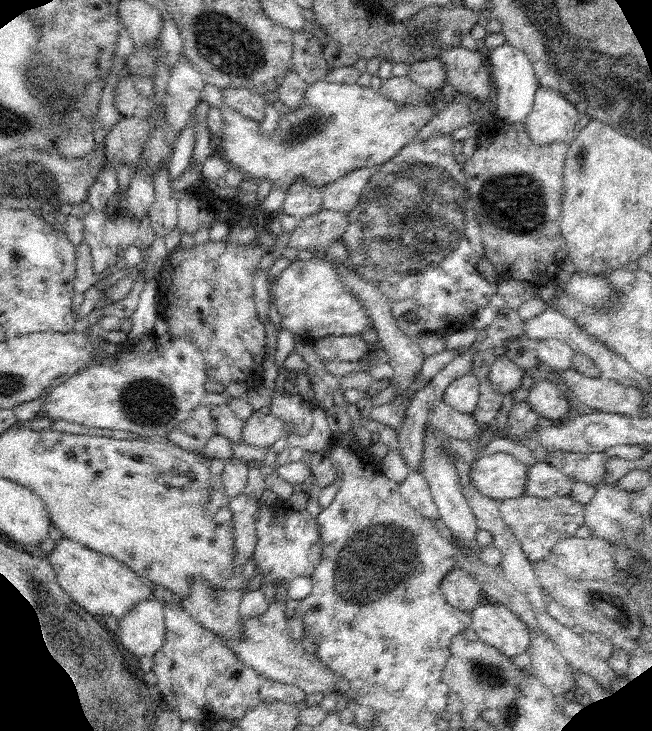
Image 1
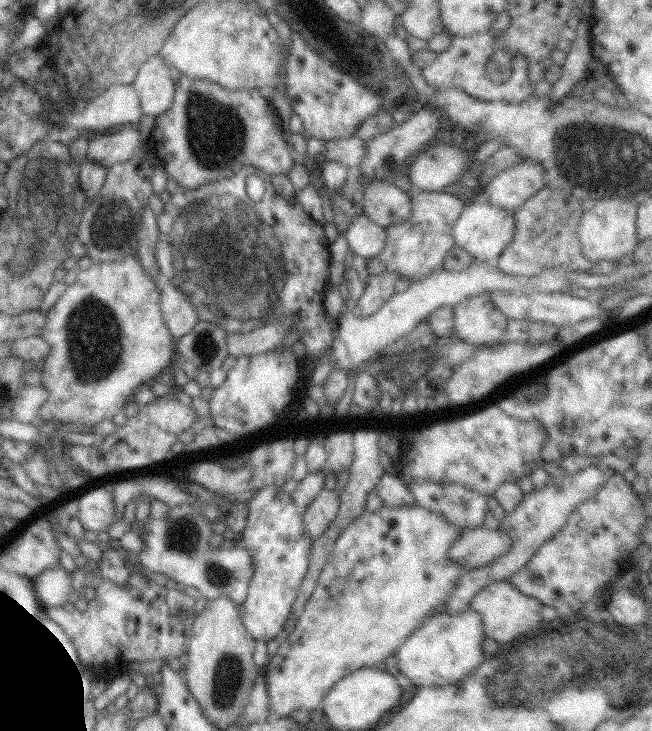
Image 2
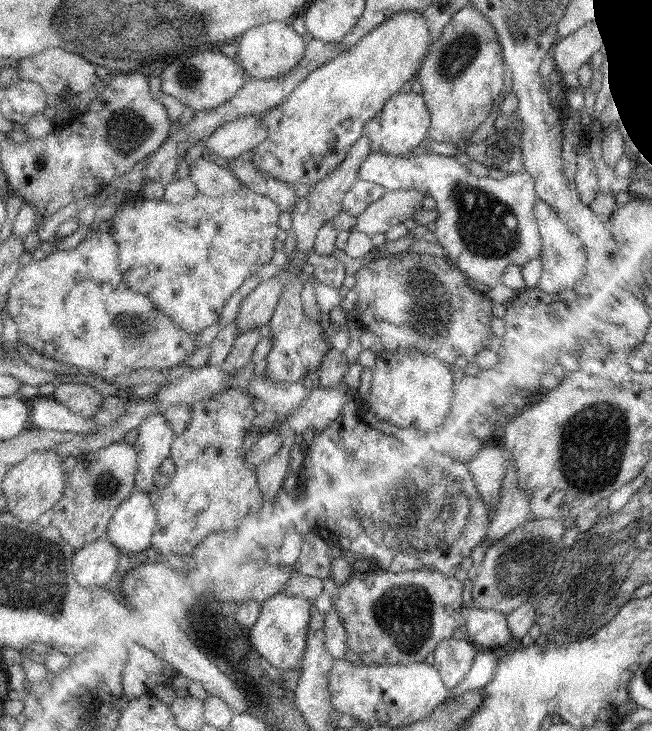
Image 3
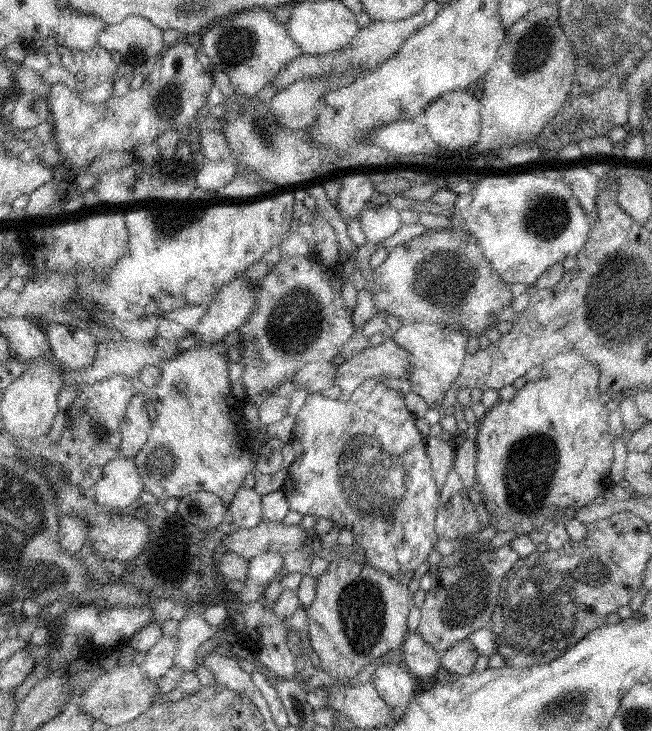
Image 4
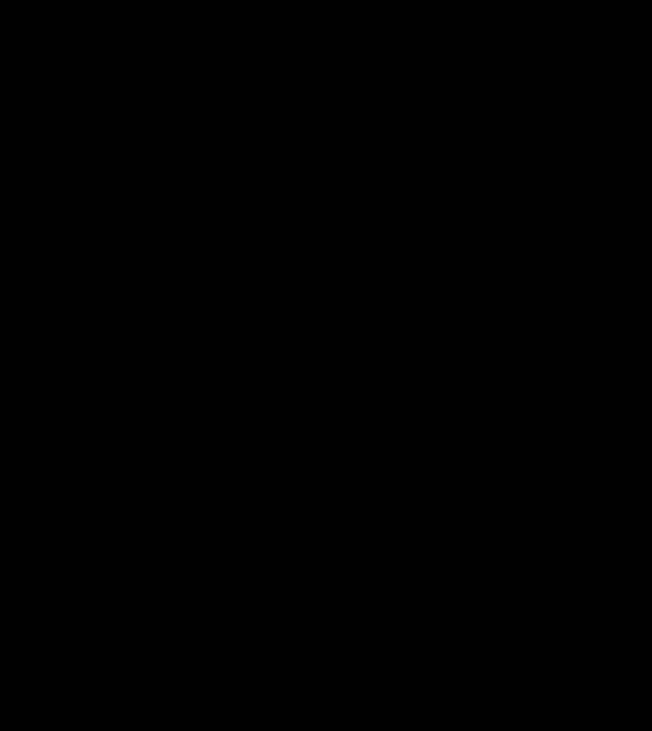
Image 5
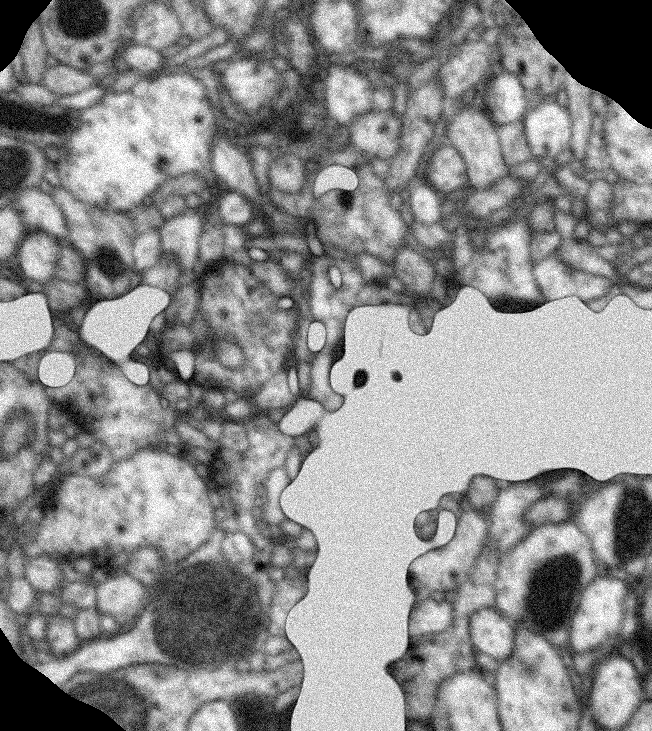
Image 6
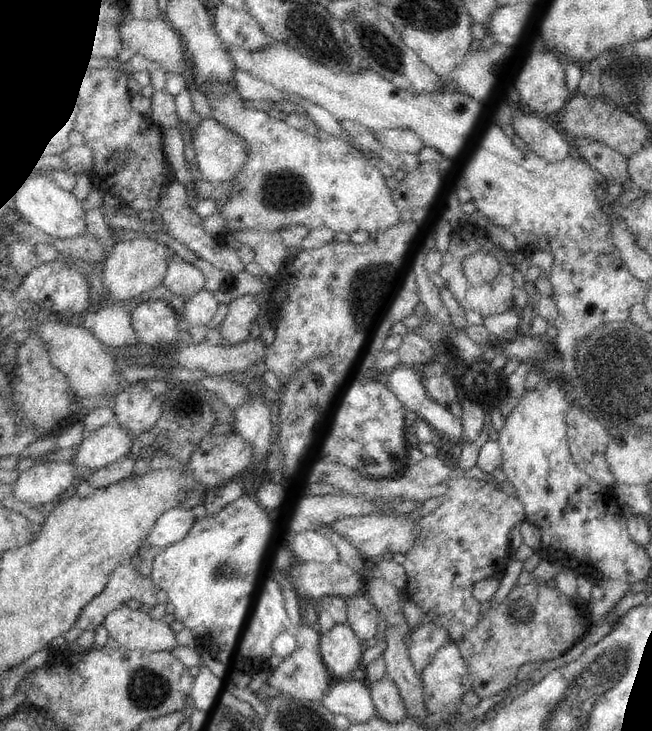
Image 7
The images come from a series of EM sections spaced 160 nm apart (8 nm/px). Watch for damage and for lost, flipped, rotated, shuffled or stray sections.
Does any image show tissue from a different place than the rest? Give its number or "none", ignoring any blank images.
none

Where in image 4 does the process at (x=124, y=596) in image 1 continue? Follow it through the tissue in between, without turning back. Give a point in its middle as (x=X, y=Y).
(x=317, y=25)

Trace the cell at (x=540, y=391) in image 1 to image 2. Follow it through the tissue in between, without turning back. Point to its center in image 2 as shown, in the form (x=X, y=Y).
(x=434, y=169)

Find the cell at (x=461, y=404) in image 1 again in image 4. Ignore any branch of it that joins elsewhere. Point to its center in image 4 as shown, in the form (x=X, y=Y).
(x=246, y=511)

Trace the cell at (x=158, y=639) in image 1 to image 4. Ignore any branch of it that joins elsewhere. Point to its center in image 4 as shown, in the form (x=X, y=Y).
(x=251, y=48)

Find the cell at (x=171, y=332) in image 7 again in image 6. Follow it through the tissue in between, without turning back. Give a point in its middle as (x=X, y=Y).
(x=446, y=171)

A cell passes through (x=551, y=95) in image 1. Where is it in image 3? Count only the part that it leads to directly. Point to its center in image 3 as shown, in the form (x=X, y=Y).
(x=456, y=660)

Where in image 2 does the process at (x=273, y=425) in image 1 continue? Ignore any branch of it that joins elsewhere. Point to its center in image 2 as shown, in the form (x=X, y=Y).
(x=338, y=448)

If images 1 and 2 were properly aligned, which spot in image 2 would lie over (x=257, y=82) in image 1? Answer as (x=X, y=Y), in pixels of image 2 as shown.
(x=32, y=373)

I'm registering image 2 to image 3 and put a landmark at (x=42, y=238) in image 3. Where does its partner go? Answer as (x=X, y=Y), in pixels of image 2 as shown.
(x=623, y=461)

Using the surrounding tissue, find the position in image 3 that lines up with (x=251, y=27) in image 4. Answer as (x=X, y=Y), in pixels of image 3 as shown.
(x=210, y=53)

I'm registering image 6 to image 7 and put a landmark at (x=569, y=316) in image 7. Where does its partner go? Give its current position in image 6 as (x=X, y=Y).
(x=278, y=579)

